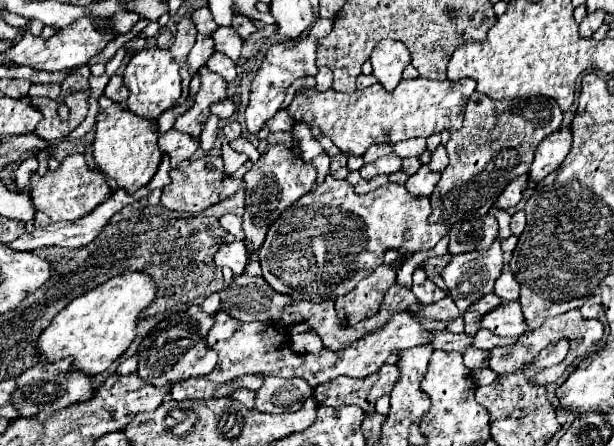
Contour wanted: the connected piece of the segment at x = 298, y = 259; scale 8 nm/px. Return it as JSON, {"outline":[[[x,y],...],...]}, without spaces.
{"outline":[[[332,175],[324,179],[322,185],[314,187],[306,197],[300,197],[296,205],[288,207],[280,219],[274,221],[260,247],[260,267],[268,285],[282,295],[290,295],[296,301],[334,301],[340,295],[350,293],[360,279],[374,273],[378,265],[384,263],[384,253],[394,249],[398,253],[430,251],[448,233],[446,225],[432,225],[428,221],[432,213],[430,201],[426,197],[412,197],[400,183],[386,183],[368,195],[356,195],[354,187],[346,181],[338,181]]]}

